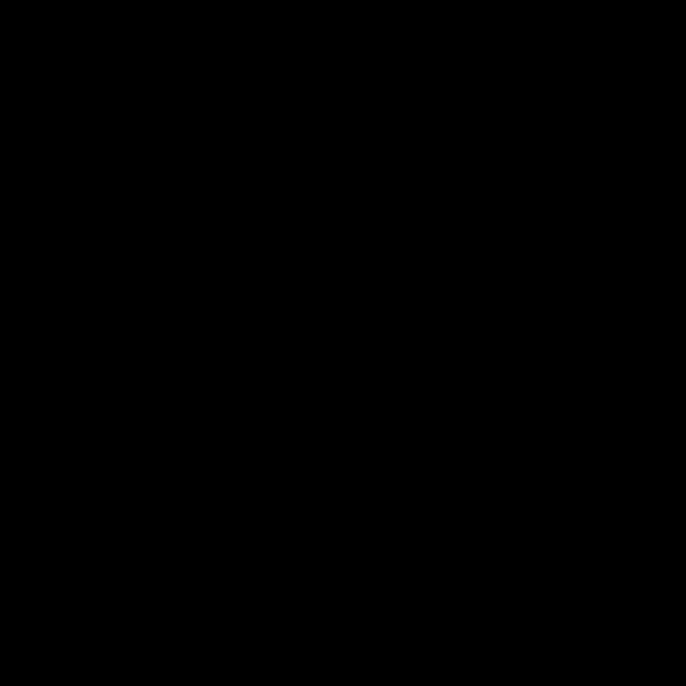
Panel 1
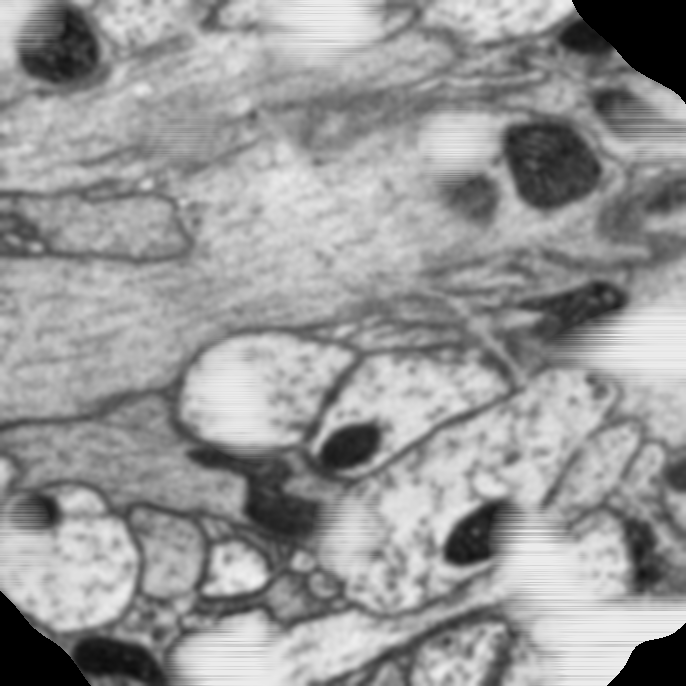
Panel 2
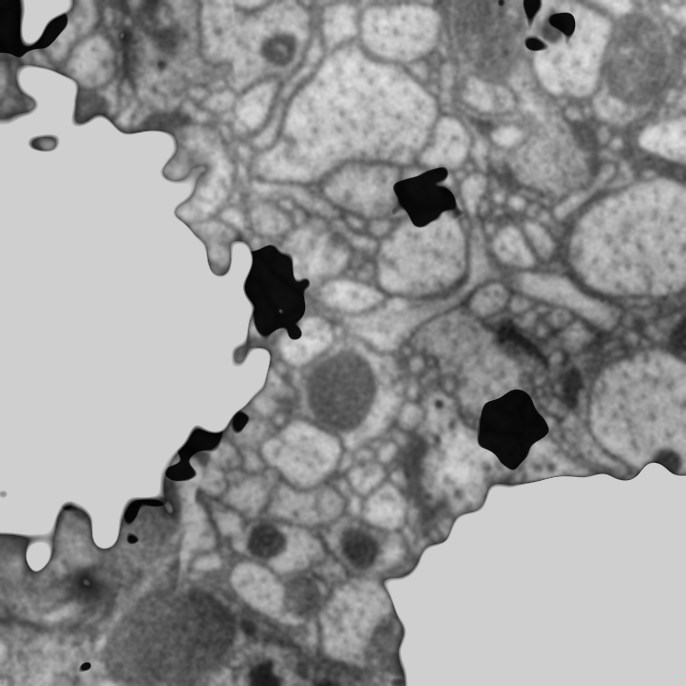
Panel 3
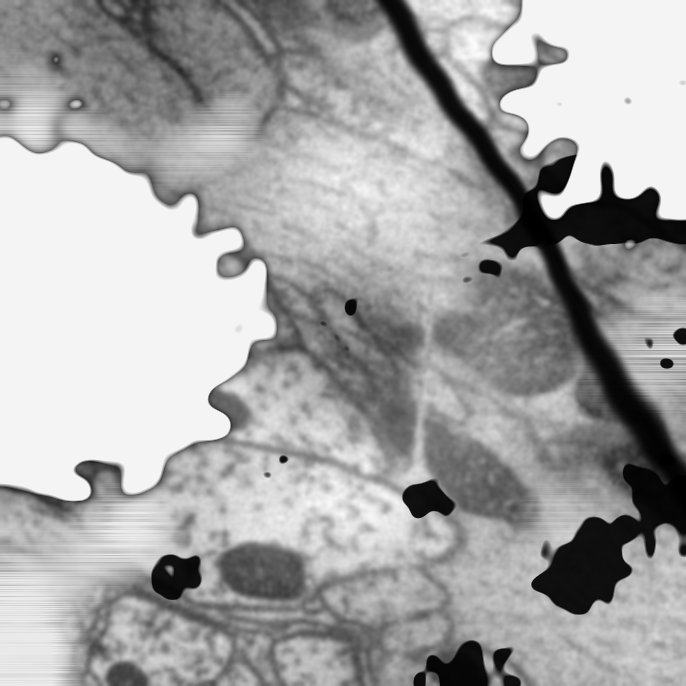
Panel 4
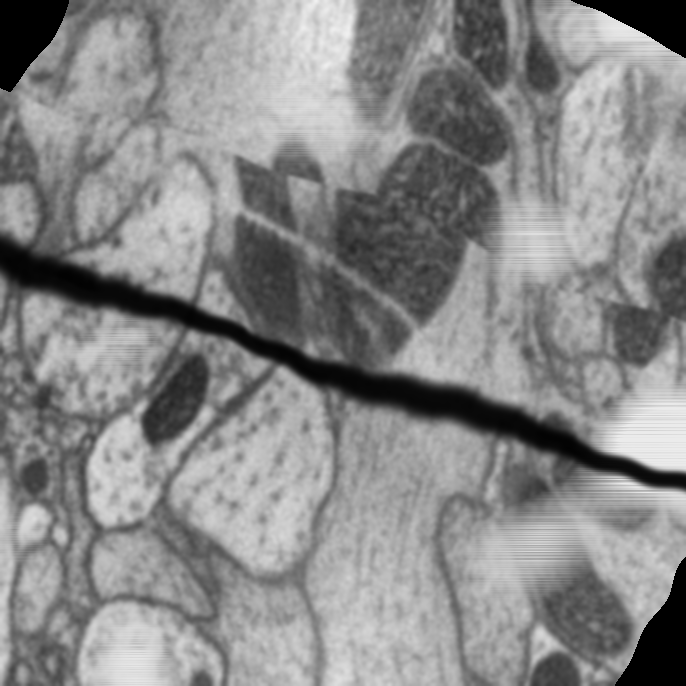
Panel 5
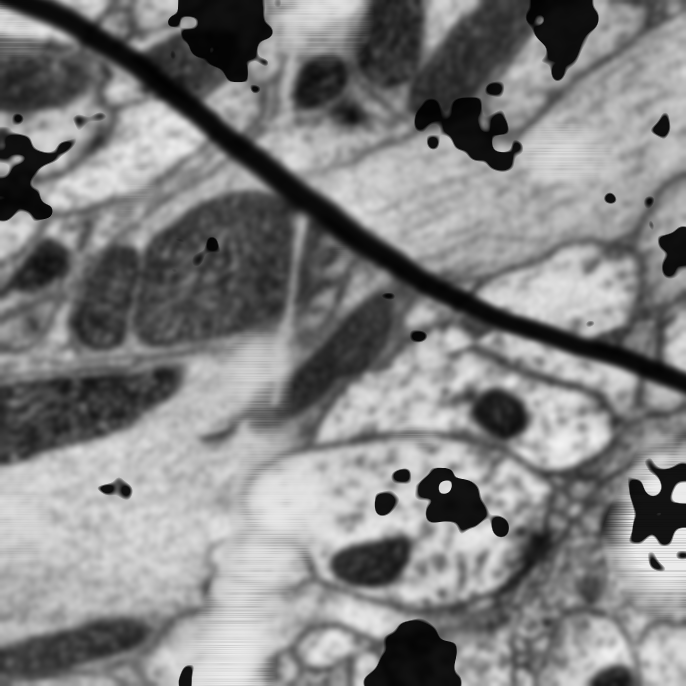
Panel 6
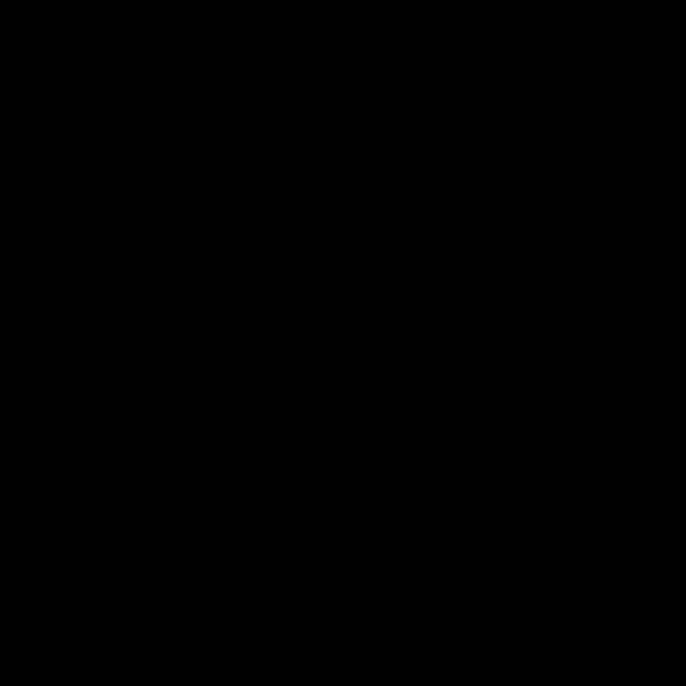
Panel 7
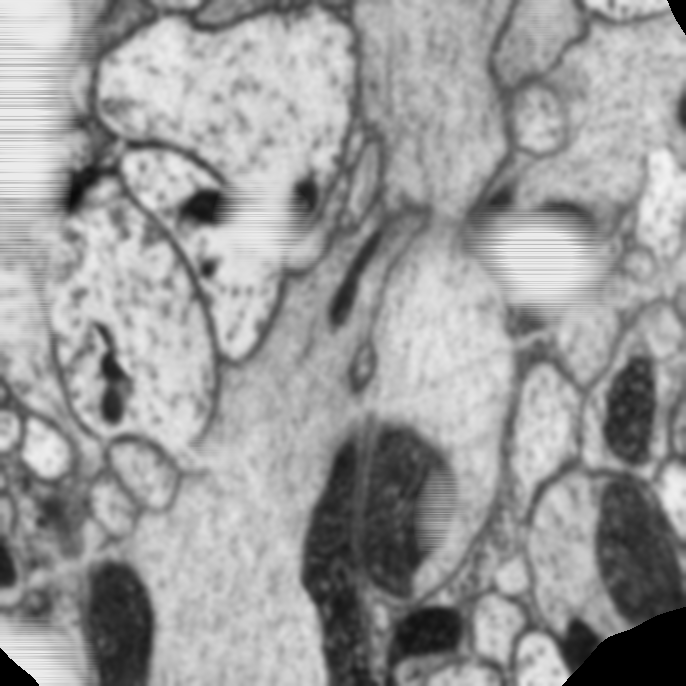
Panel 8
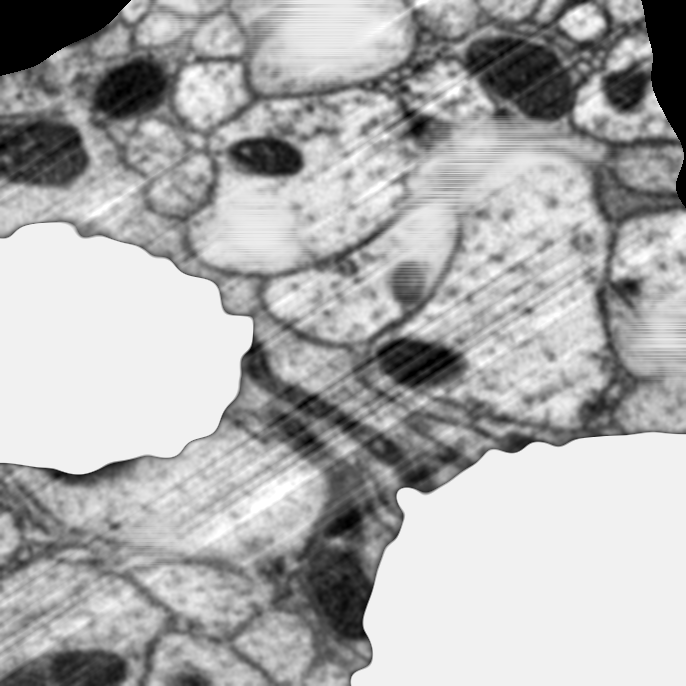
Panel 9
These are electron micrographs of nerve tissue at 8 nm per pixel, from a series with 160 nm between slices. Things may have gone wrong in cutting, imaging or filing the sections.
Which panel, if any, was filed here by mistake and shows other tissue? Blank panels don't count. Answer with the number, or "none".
3

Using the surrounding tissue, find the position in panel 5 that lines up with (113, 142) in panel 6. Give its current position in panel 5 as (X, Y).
(599, 190)

